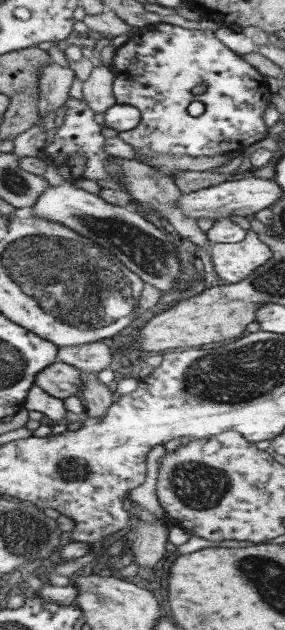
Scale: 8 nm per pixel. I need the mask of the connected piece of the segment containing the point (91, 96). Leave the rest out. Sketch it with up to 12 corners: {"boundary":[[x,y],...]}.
{"boundary":[[95,64],[83,97],[103,116],[117,104],[113,71]]}

